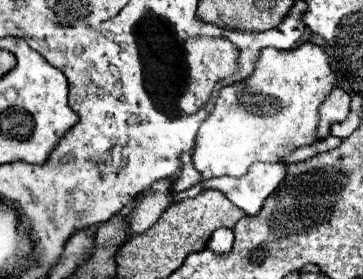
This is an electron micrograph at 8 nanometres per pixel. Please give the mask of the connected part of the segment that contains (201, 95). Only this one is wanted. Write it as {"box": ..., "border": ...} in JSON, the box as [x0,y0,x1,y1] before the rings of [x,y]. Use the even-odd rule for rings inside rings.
{"box":[179,36,239,114],"border":[[[207,36],[189,38],[185,42],[185,62],[189,68],[189,82],[187,82],[181,98],[179,98],[179,108],[185,114],[195,114],[197,110],[201,110],[209,102],[215,84],[237,72],[237,68],[239,68],[237,56],[239,56],[239,52],[237,52],[237,48],[233,48],[231,40],[207,38]]]}

